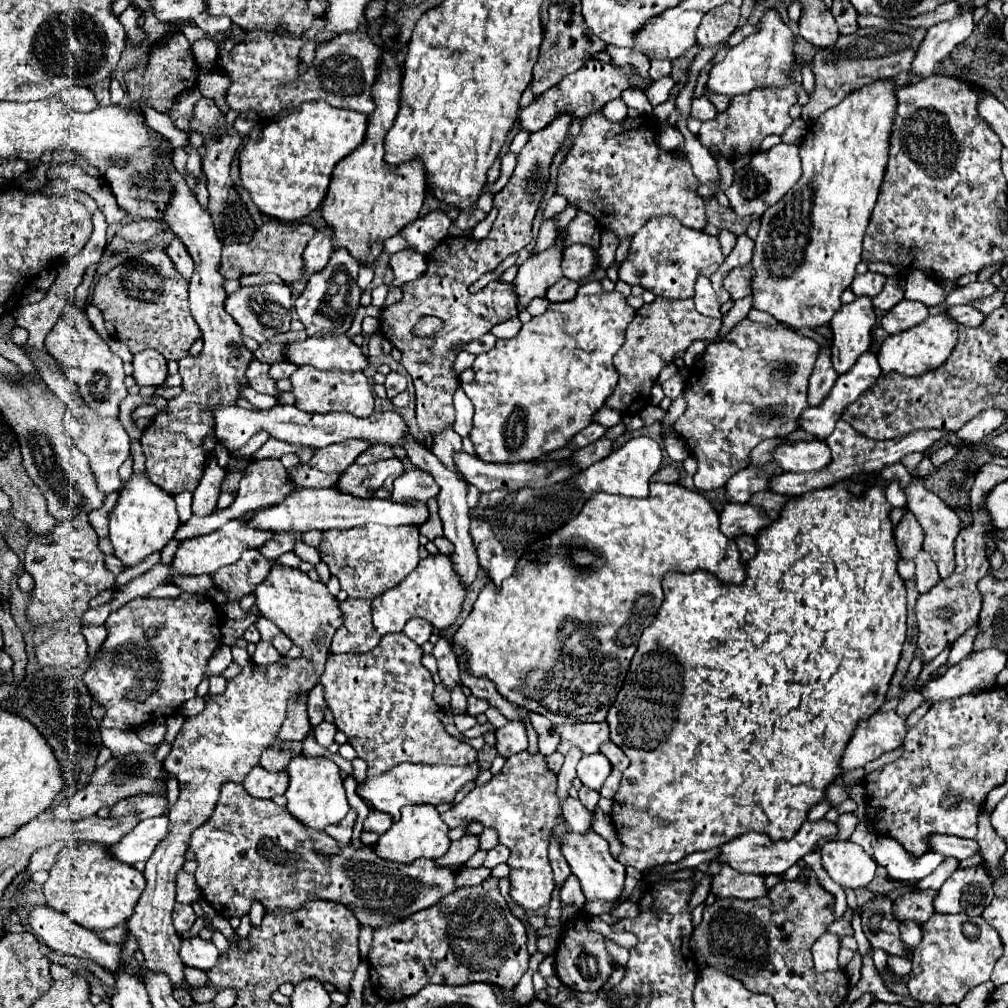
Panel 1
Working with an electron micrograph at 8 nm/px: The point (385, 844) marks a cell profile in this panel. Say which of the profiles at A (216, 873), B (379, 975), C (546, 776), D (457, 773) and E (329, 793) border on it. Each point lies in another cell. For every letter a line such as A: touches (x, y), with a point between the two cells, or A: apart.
A: touches (399, 863)
B: apart
C: touches (444, 822)
D: touches (412, 805)
E: apart

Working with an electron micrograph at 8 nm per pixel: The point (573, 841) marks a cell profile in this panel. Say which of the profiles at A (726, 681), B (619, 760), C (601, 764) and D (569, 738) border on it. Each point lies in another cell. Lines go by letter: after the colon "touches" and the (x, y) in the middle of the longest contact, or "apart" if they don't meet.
A: touches (620, 862)
B: apart
C: apart
D: apart

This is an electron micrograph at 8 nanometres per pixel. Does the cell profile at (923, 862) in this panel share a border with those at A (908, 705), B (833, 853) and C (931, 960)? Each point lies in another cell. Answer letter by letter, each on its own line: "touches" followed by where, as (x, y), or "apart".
A: apart
B: touches (874, 860)
C: apart

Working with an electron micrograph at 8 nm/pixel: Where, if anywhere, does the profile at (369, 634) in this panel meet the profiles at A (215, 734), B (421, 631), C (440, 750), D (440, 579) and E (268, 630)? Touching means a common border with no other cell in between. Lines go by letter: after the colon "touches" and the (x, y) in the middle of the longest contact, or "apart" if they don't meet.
A: touches (337, 628)
B: apart
C: touches (355, 652)
D: touches (372, 621)
E: apart

